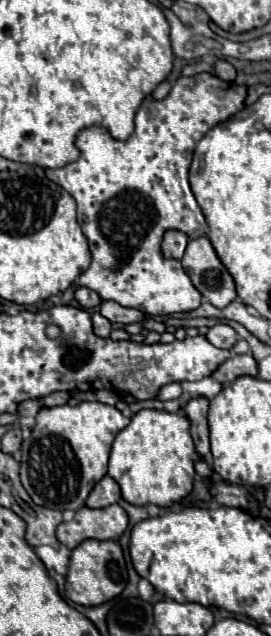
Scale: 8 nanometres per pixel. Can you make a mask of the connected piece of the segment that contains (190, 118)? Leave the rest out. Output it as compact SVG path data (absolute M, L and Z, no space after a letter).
M196 74L196 76L190 76L190 78L182 76L182 78L176 80L176 84L172 86L170 94L168 94L164 100L154 102L154 100L148 96L148 98L142 102L140 110L136 112L136 130L132 132L132 136L130 136L126 142L116 142L116 140L112 140L110 134L108 134L104 128L98 128L98 126L86 128L86 130L82 130L82 132L78 134L78 138L76 138L76 146L78 146L80 152L82 152L80 158L78 158L76 162L72 162L72 164L66 164L64 168L46 170L46 176L48 176L50 180L54 180L56 184L60 184L60 186L76 200L76 204L78 204L78 222L80 222L80 226L82 226L82 230L84 230L84 236L88 238L88 246L90 246L90 252L92 252L92 264L90 264L90 268L88 268L86 272L80 274L80 278L78 278L78 284L80 284L80 286L86 286L86 288L98 292L98 296L100 296L102 300L114 300L114 302L118 302L120 306L136 308L136 310L146 312L146 314L150 314L150 316L166 316L166 314L176 314L176 312L192 312L192 310L196 310L196 308L202 304L202 294L192 286L192 282L190 282L190 278L186 276L186 272L182 270L180 262L178 262L178 260L166 260L166 258L162 256L162 252L160 252L160 244L162 244L164 232L168 232L168 230L180 230L180 232L188 234L190 240L192 240L192 238L200 238L200 236L204 236L204 234L208 232L207 222L204 220L204 214L202 214L200 206L198 206L196 200L194 200L194 194L192 194L192 192L186 194L186 190L182 188L182 178L180 178L180 174L184 172L184 174L186 174L186 180L188 180L188 168L190 168L190 162L192 162L192 154L194 154L196 142L200 142L200 138L202 138L212 126L216 126L216 124L228 120L232 114L240 112L240 110L246 106L246 96L248 96L248 88L246 88L244 84L238 86L236 82L224 82L224 80L220 80L218 76L214 76L214 74Z

